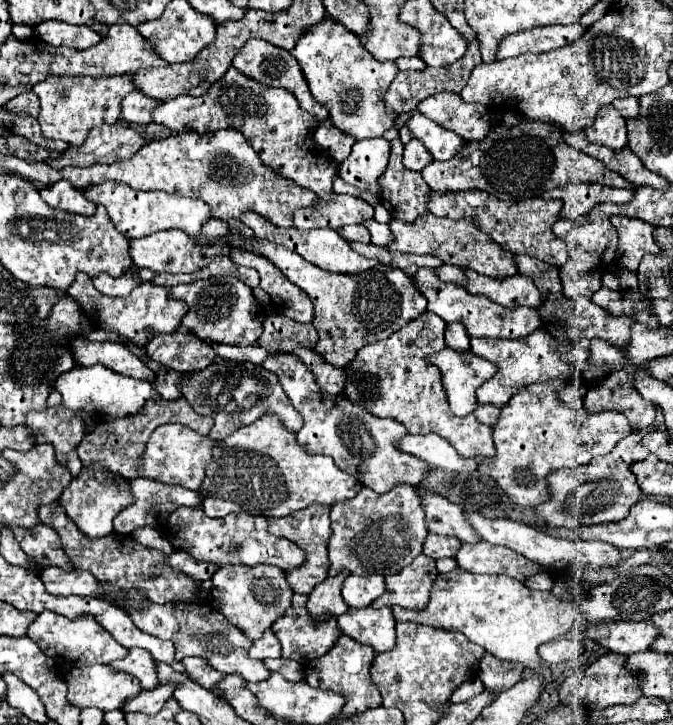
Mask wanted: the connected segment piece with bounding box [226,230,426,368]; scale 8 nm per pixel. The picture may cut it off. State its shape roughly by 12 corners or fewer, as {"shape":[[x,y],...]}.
{"shape":[[232,232],[314,304],[336,368],[426,310],[398,268],[336,274]]}

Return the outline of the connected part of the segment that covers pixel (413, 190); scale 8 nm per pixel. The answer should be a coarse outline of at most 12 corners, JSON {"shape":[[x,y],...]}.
{"shape":[[392,140],[380,202],[392,218],[412,222],[430,192],[420,172],[402,164]]}

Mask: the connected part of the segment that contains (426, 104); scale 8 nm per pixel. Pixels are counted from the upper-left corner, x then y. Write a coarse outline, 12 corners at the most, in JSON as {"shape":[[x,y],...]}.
{"shape":[[454,92],[422,100],[416,110],[464,140],[490,130],[484,104]]}

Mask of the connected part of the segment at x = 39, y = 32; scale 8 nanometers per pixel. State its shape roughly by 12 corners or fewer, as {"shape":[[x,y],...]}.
{"shape":[[46,20],[34,28],[52,46],[86,50],[102,38],[90,26]]}

